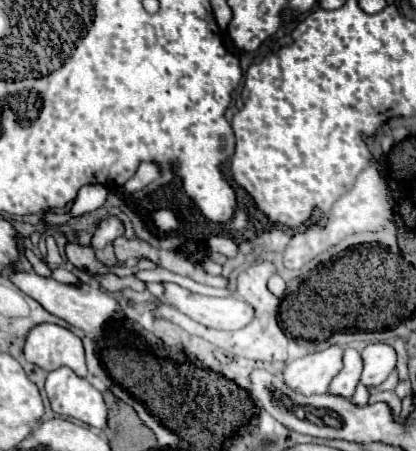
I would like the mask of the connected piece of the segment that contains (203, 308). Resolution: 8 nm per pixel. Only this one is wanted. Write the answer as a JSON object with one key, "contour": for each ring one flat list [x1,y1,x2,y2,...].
{"contour":[[162,282,164,300,192,320,220,330,238,330,252,320,252,308,238,298,212,298,188,292,186,288]]}

